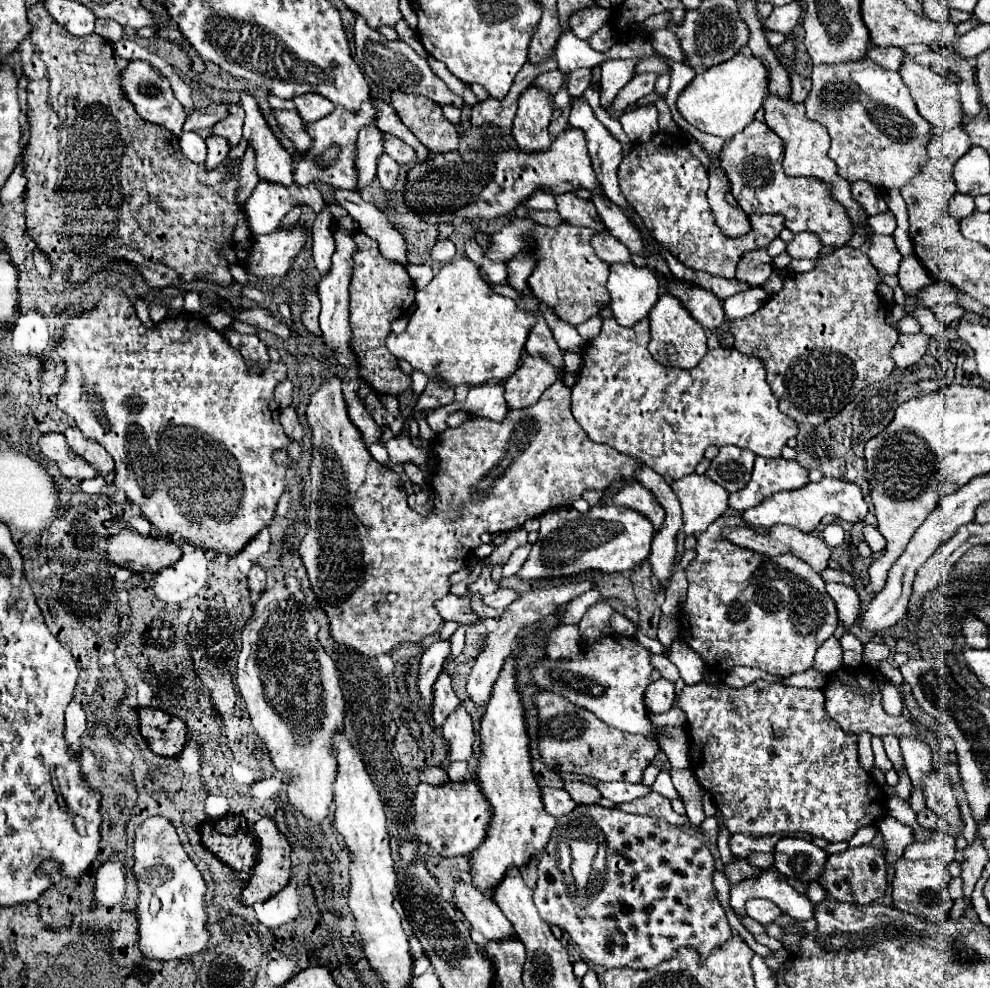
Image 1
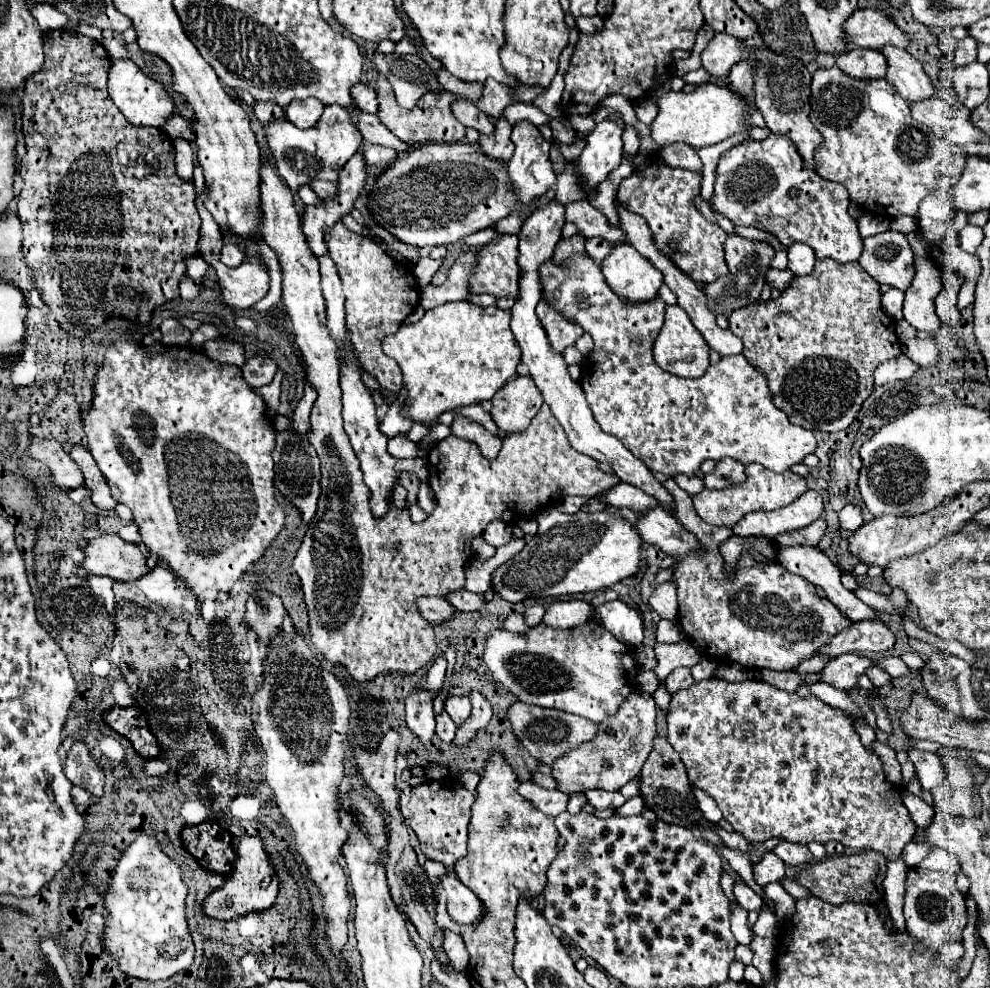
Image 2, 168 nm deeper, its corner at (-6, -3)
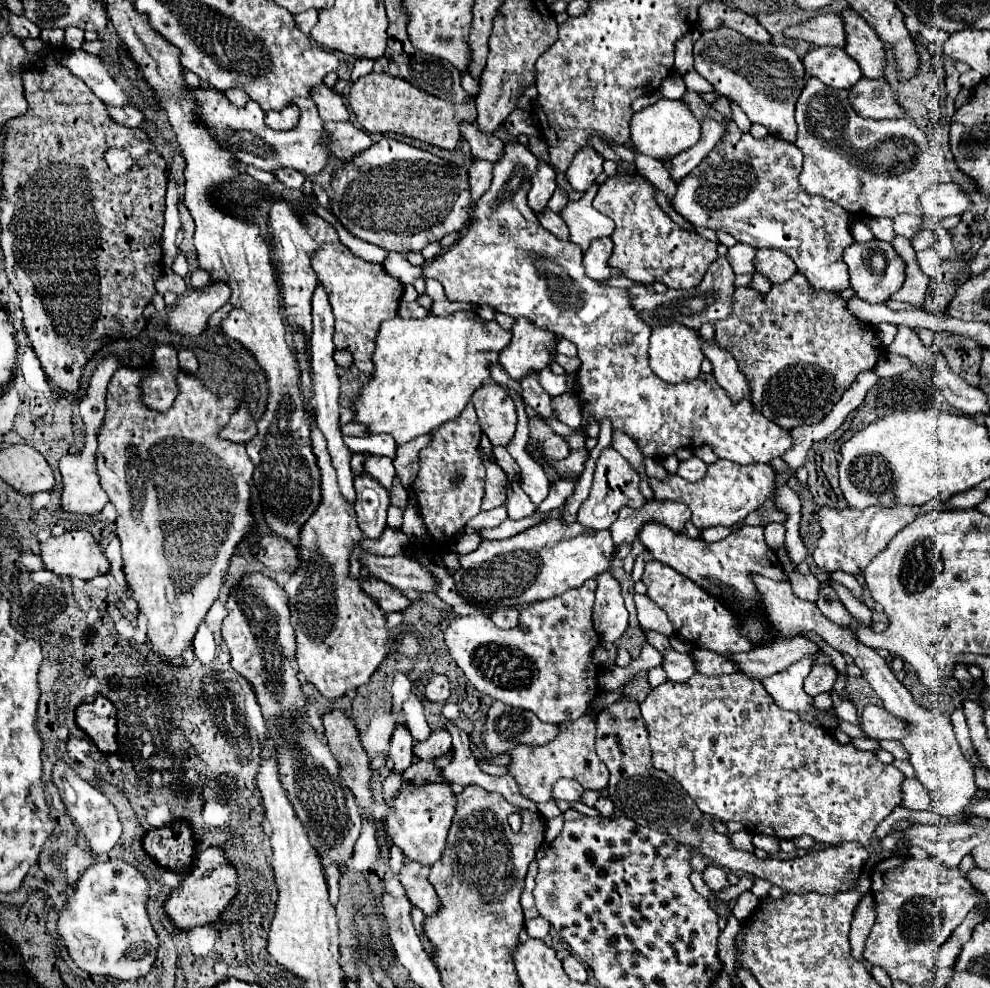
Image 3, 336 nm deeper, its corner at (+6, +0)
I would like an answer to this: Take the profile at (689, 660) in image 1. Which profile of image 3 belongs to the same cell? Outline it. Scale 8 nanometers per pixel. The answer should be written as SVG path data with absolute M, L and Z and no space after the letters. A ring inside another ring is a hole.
M804 658L792 664L790 668L776 672L774 676L766 676L766 680L760 682L780 708L810 714L812 718L820 720L824 728L832 732L838 728L838 720L840 720L834 708L818 710L814 706L814 698L804 692L804 678L810 674L810 668L812 668L812 660Z

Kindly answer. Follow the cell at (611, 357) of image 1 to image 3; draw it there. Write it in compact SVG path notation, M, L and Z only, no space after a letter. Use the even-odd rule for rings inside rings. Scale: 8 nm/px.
M518 140L504 142L502 160L494 166L494 178L486 194L476 200L474 220L460 236L456 246L450 246L442 252L436 260L426 266L412 266L404 254L386 252L384 268L390 276L398 278L402 284L412 284L416 276L436 278L442 282L446 298L454 302L468 302L468 304L490 304L494 310L510 314L514 318L526 316L534 324L554 332L560 338L568 338L578 348L580 370L576 372L576 380L580 386L578 400L582 418L594 416L600 424L604 418L612 422L614 430L628 434L642 452L652 460L662 460L674 456L680 448L702 448L710 446L718 458L726 458L738 464L756 464L764 462L770 464L774 458L782 458L782 452L790 450L794 438L790 430L766 420L760 412L752 408L750 400L730 400L712 374L700 372L698 378L690 382L670 384L660 380L652 368L648 366L648 338L650 326L638 316L632 306L630 294L624 288L612 288L604 282L590 280L584 274L582 266L582 248L570 240L558 240L554 234L546 232L530 206L526 204L526 196L530 190L530 178L538 170L538 158L530 152L528 146L520 144Z

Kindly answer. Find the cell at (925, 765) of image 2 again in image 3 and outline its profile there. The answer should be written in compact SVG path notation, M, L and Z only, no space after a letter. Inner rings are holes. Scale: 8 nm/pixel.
M882 740L880 742L882 750L888 750L896 760L908 760L910 754L906 752L906 748L902 746L902 742L894 742L894 740Z

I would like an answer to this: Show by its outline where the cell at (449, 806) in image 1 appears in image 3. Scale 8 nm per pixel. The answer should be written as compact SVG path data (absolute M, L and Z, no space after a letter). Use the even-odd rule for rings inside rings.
M404 782L396 796L394 808L396 812L386 820L386 824L394 830L394 844L406 854L408 860L432 866L446 848L446 836L456 814L456 794L448 784Z

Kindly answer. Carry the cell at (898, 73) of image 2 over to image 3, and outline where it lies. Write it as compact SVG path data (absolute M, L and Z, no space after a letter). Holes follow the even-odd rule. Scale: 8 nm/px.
M844 10L842 18L846 22L846 52L860 64L860 70L866 78L884 78L884 42L880 42L874 28L868 26L854 10Z

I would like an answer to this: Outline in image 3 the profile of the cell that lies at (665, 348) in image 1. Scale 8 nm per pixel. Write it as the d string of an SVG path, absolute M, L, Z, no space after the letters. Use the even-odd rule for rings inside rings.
M670 324L658 326L650 336L650 368L664 382L684 382L700 374L700 362L704 360L700 352L700 342L696 332Z

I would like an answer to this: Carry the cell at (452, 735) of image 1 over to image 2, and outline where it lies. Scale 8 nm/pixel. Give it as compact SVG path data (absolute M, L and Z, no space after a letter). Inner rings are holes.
M450 695L446 699L446 703L444 703L444 709L446 709L446 713L452 717L452 721L456 725L462 725L470 715L470 697L466 697L466 695L464 697Z

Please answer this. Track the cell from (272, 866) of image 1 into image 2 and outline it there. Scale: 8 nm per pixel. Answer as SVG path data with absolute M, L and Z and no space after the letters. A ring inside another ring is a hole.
M242 837L236 847L236 859L234 859L234 867L230 871L230 875L226 877L224 885L214 889L204 901L202 901L202 909L208 917L212 919L220 919L220 921L230 921L248 913L256 913L256 911L264 911L268 909L276 895L278 895L278 879L274 875L274 869L268 861L268 853L264 851L264 845L258 837Z

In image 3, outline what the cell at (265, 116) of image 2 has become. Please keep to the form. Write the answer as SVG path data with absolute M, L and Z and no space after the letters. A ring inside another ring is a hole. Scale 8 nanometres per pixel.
M230 88L230 90L226 90L224 92L226 94L226 98L234 104L234 106L246 106L246 102L250 102L250 96L244 92L244 90L240 90L240 88Z

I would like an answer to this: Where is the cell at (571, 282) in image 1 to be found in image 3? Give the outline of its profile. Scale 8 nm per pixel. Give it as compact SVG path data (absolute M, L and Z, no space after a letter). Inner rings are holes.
M518 318L512 334L510 346L500 354L500 364L514 380L522 380L530 370L542 370L552 362L552 352L558 344L554 332L546 332L546 328Z

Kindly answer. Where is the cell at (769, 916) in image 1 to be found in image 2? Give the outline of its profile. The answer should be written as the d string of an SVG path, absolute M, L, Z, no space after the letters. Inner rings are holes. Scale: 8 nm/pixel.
M744 881L734 883L734 897L746 911L754 911L762 907L762 897L754 889L750 889Z

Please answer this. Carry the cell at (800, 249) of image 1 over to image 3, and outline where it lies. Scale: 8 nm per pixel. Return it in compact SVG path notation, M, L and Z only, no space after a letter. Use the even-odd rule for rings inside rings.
M758 250L756 252L756 272L762 272L768 276L770 282L786 282L794 272L796 264L786 256L786 252L778 250Z

